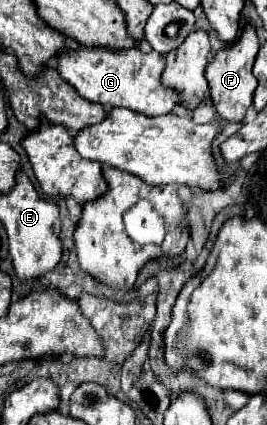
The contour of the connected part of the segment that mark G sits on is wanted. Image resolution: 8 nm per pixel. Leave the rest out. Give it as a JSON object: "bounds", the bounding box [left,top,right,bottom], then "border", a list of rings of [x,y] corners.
{"bounds":[56,44,180,116],"border":[[[80,44],[58,54],[56,68],[60,76],[70,82],[82,98],[108,108],[130,108],[144,116],[170,114],[180,104],[180,96],[172,88],[164,88],[160,74],[164,70],[164,56],[158,52],[140,52],[138,48],[114,52],[106,48],[84,48]]]}

